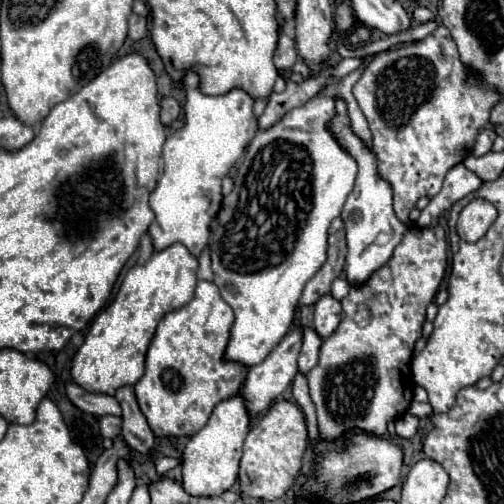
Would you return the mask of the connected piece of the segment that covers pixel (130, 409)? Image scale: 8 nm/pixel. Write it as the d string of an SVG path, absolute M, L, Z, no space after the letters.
M133 386L119 388L115 398L123 410L123 432L121 432L123 440L129 444L131 450L139 450L141 454L149 454L153 450L155 436L153 436L143 412L137 406Z

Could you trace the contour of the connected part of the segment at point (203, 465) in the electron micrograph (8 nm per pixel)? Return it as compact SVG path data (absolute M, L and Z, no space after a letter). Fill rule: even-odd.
M241 394L223 400L215 406L209 422L205 428L201 428L197 434L191 436L183 450L183 488L191 496L219 496L225 490L229 490L235 480L237 480L237 470L239 470L239 460L241 460L241 446L243 440L249 432L249 414L245 410Z

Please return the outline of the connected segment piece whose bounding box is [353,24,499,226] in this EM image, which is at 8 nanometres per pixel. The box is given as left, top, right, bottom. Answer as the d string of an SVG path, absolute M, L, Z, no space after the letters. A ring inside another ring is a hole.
M443 24L415 46L377 54L353 86L353 96L369 122L379 174L393 188L395 214L409 226L415 226L409 220L411 208L421 196L431 198L441 190L447 170L469 156L491 108L499 102L499 94L481 88L461 64Z

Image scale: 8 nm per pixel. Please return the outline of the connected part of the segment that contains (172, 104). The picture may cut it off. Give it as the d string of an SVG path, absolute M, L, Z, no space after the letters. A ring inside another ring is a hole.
M163 98L161 100L161 122L163 122L163 126L169 128L179 118L179 114L181 114L181 106L175 98Z

